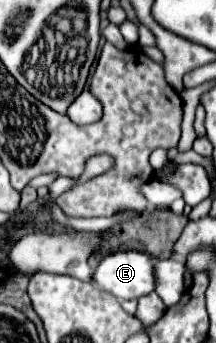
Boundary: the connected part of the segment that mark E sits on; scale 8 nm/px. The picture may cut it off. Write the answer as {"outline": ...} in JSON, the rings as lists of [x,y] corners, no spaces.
{"outline":[[[116,251],[106,255],[92,275],[92,283],[118,297],[138,299],[154,291],[154,259],[138,251]]]}

